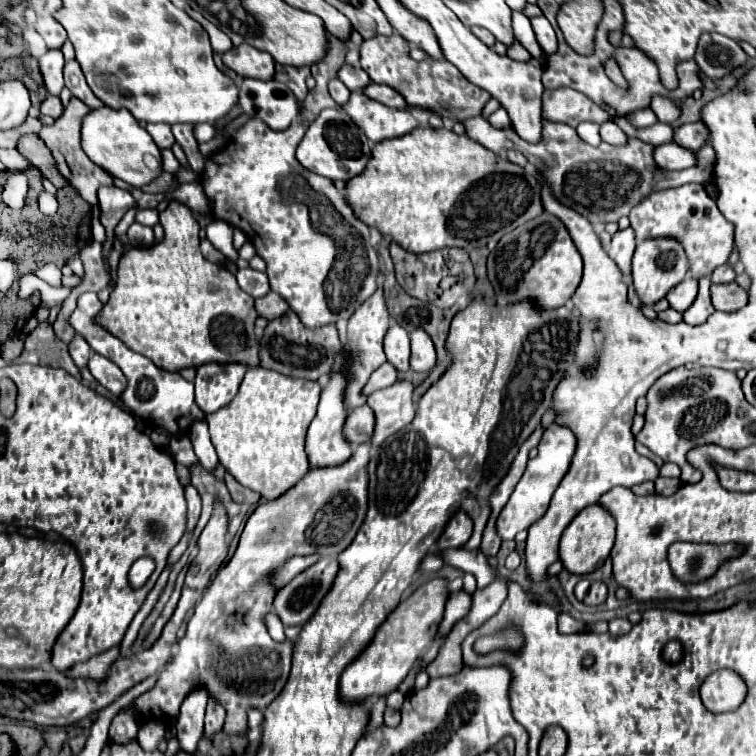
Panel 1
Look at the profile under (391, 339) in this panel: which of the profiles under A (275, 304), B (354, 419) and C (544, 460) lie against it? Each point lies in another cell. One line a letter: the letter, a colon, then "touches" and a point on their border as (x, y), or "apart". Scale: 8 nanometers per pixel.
A: apart
B: apart
C: apart

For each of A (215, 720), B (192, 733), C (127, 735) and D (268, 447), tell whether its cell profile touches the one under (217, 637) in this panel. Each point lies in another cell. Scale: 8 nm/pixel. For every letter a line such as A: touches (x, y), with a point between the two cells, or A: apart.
A: touches (223, 708)
B: touches (187, 694)
C: touches (135, 713)
D: touches (288, 488)

